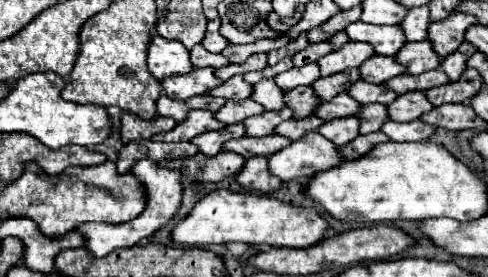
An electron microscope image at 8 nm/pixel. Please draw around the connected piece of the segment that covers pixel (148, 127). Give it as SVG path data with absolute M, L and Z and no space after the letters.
M124 114L122 118L122 142L128 144L132 140L150 140L154 134L168 132L176 126L174 118L152 118L140 120L136 114Z

